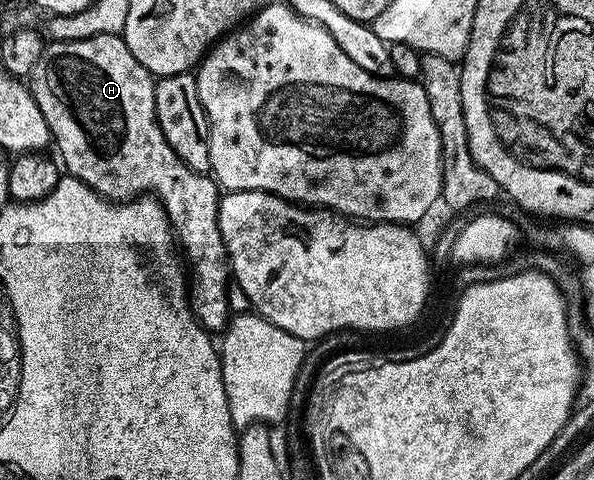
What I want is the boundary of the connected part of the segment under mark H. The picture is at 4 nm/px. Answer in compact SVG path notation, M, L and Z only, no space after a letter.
M98 35L64 43L48 42L43 48L43 56L29 76L31 95L37 105L41 105L41 113L45 113L54 150L59 150L58 158L66 174L89 185L105 199L130 201L150 193L163 204L171 230L189 264L191 314L202 330L223 333L233 318L229 305L229 284L233 276L231 260L227 258L225 241L219 228L221 188L210 174L189 169L189 165L185 165L185 161L181 161L173 149L169 149L169 141L165 141L165 133L161 133L155 112L156 82L156 76L147 71L145 65L133 57L133 53L129 53L129 45L125 45L122 35Z

